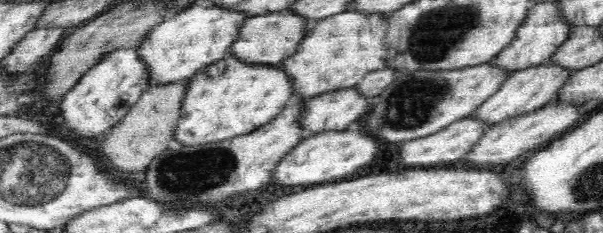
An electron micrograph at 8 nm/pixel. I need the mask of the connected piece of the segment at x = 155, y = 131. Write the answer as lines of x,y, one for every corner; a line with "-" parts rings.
186,81
166,87
152,86
139,96
138,102
126,116
106,134
102,152
110,166
122,174
144,172
155,156
162,154
172,140
172,132
178,122
179,106

